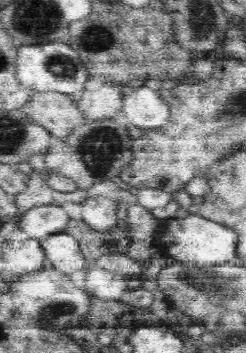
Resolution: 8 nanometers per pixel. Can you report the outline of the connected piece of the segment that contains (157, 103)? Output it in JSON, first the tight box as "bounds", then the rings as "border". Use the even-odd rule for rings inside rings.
{"bounds":[121,86,170,131],"border":[[[140,86],[135,88],[135,91],[129,89],[121,116],[124,121],[129,121],[135,127],[141,127],[146,131],[165,125],[170,116],[170,107],[166,97],[163,97],[163,92]]]}

